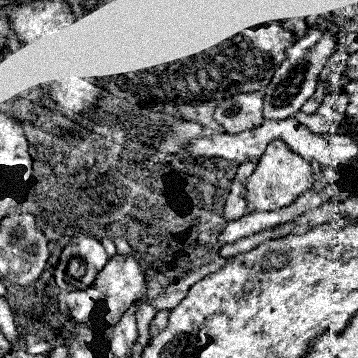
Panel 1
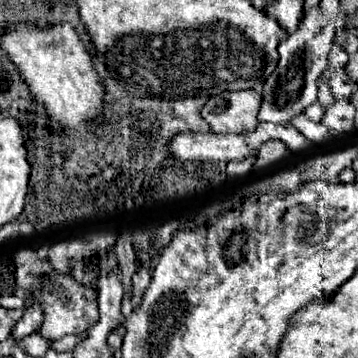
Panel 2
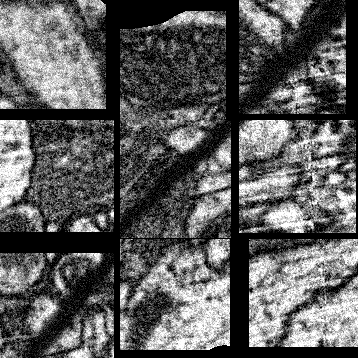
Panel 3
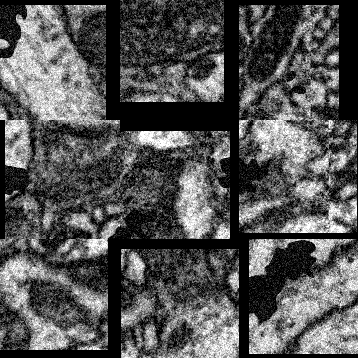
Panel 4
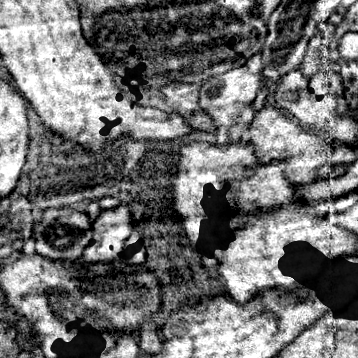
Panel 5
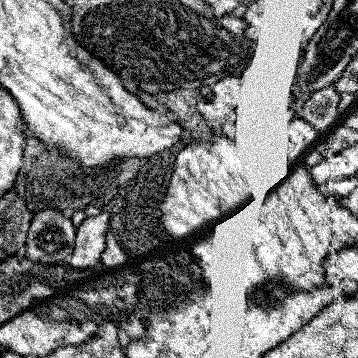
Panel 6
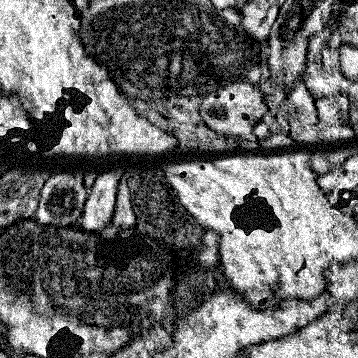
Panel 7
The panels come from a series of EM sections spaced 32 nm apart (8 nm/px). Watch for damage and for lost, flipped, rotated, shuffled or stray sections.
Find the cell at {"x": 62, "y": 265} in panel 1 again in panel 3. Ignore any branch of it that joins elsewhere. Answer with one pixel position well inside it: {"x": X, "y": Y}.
{"x": 79, "y": 271}

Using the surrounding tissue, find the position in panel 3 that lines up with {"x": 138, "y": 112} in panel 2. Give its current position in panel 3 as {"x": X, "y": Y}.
{"x": 136, "y": 119}

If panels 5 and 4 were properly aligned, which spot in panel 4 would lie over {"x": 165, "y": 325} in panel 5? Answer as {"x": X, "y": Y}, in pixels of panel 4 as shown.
{"x": 166, "y": 330}

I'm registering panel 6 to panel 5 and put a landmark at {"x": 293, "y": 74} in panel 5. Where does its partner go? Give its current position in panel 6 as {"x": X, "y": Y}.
{"x": 324, "y": 93}

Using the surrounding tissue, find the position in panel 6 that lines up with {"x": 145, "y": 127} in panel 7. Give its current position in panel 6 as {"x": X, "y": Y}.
{"x": 156, "y": 116}

